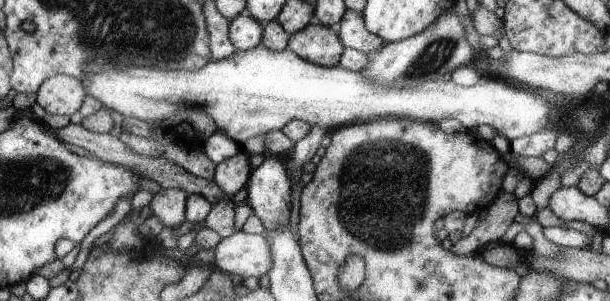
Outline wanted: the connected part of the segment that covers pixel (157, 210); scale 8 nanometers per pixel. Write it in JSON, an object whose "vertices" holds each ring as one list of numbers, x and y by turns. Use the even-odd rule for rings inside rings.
{"vertices":[[162,188,154,194,150,201,152,214,164,224,166,228,179,228,186,225,185,202,188,198,184,189]]}

